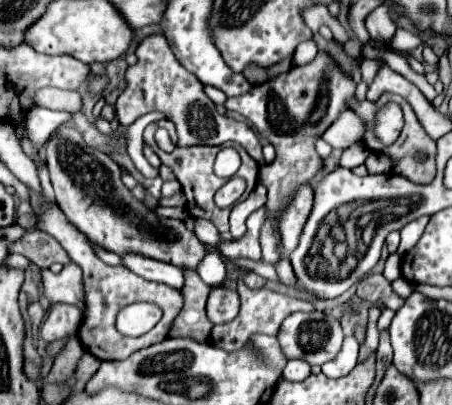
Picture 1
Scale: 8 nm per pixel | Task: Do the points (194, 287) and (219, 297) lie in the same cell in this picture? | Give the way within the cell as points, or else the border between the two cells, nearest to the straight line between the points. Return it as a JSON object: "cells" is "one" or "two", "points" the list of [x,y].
{"cells":"two","points":[[211,288],[211,292],[209,293],[207,299],[206,312],[207,317],[209,317],[210,319],[210,322],[213,322],[214,325]]}

